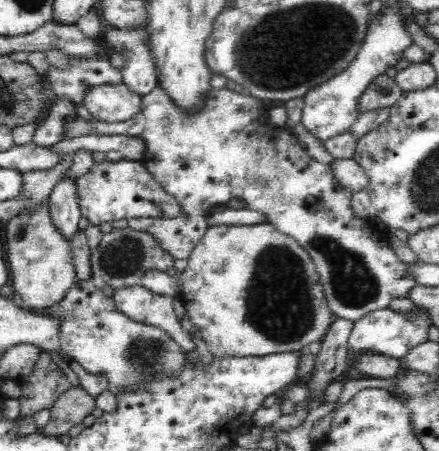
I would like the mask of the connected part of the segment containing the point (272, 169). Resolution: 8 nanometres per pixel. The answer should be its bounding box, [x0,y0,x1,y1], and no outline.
[62,70,416,322]

